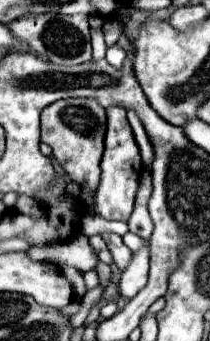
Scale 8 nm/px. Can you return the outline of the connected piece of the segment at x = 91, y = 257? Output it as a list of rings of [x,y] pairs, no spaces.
[[[79,235],[79,239],[63,241],[63,243],[53,243],[45,247],[31,247],[29,257],[35,261],[55,261],[57,265],[67,265],[67,267],[77,267],[77,271],[87,273],[97,265],[97,255],[89,247],[87,237]]]

